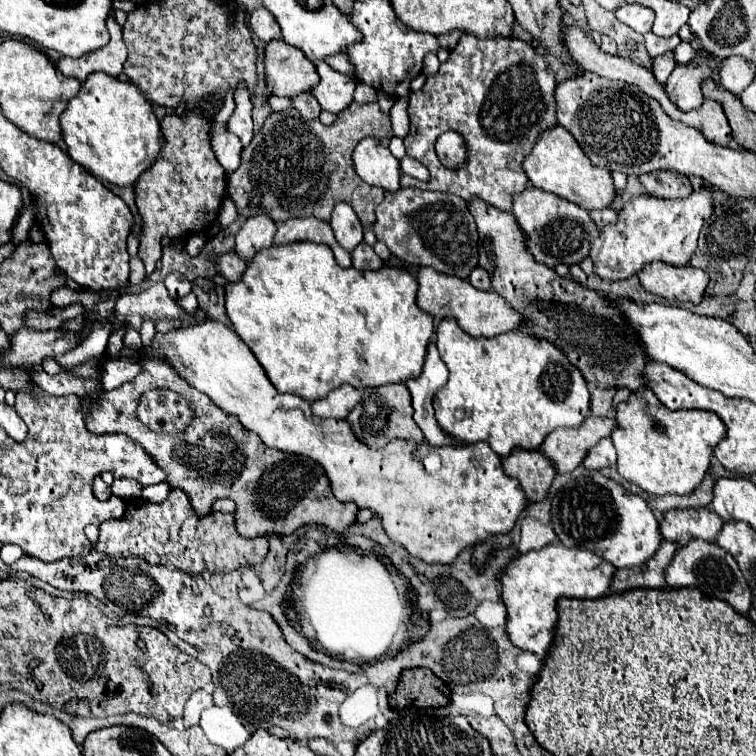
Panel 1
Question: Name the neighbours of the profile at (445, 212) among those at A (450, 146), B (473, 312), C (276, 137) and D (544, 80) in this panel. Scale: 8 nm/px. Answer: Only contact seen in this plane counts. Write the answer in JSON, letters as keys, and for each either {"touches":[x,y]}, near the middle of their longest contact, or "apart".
{"A":"apart","B":{"touches":[443,272]},"C":{"touches":[375,208]},"D":{"touches":[436,191]}}

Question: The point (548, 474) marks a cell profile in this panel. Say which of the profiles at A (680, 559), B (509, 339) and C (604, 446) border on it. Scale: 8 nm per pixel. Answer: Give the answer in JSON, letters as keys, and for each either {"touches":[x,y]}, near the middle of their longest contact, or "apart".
{"A":"apart","B":{"touches":[520,448]},"C":"apart"}

